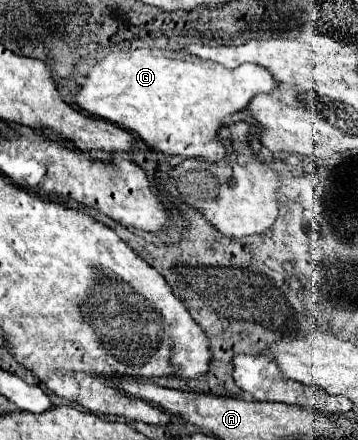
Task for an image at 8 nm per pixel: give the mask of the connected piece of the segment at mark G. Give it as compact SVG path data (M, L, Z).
M134 49L110 53L92 67L86 85L74 95L74 103L94 117L136 133L156 151L222 161L228 155L228 143L218 139L224 117L244 111L254 95L276 89L278 83L266 67L246 63L236 69L226 69L220 63L198 59L190 53Z

